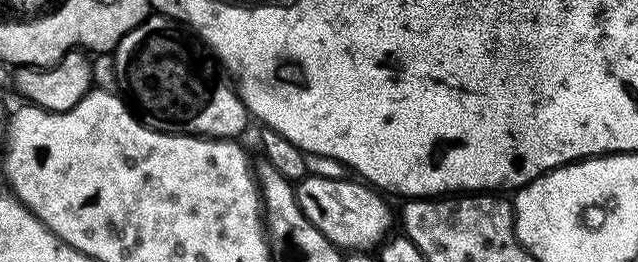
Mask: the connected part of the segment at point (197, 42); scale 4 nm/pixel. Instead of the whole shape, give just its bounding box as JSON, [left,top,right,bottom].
[114,16,249,136]

